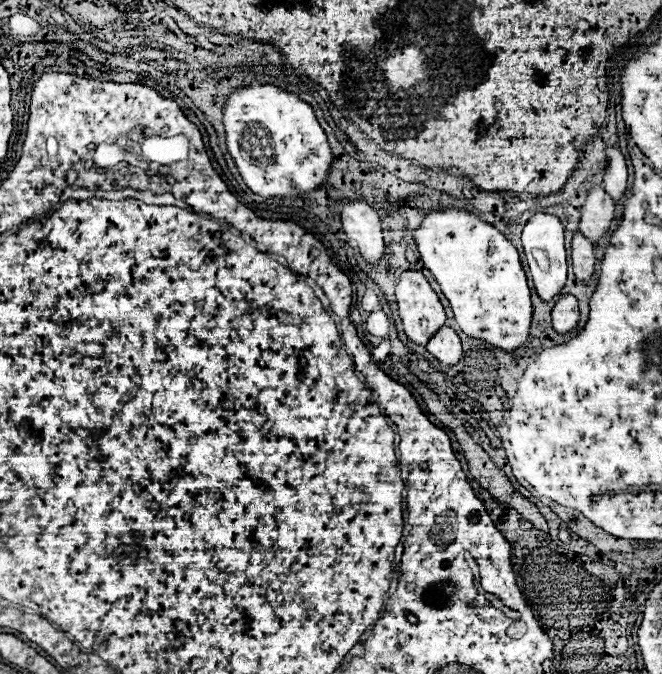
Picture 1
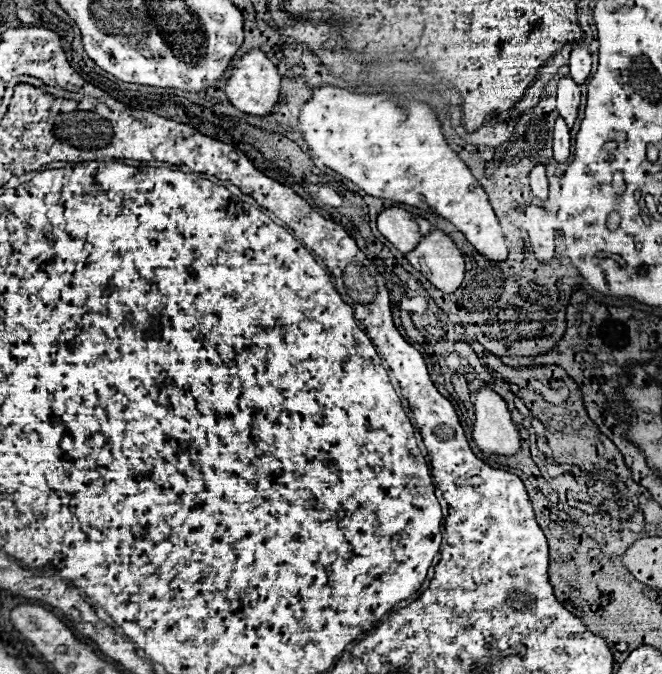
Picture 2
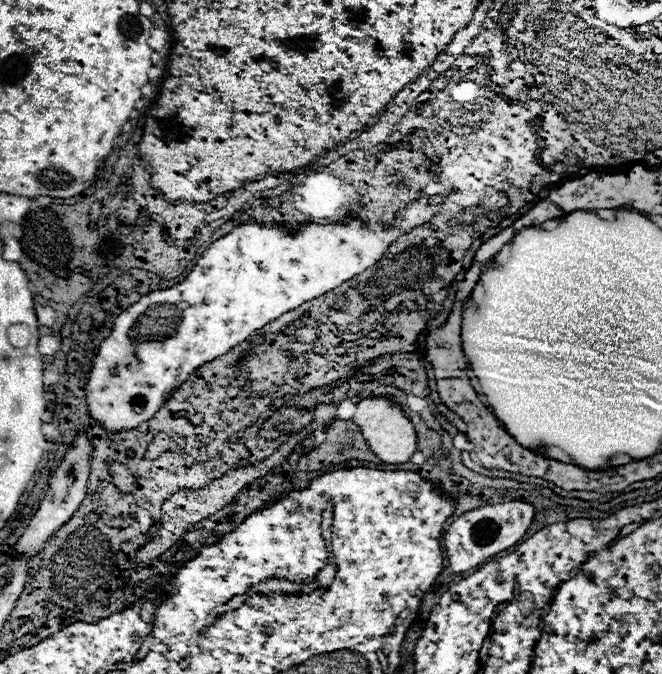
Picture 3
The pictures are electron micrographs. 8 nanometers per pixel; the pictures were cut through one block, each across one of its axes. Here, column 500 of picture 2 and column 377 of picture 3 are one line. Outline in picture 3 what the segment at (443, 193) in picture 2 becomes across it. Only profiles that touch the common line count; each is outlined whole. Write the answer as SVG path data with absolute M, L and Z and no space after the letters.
M356 218L346 224L326 226L312 222L296 232L278 226L260 226L256 222L238 226L234 232L216 240L180 284L142 296L114 320L110 334L98 346L84 386L90 418L108 432L132 430L154 418L176 388L180 388L202 364L226 354L254 330L276 320L284 312L294 310L364 272L386 254L388 246L398 236L398 230L372 232Z

